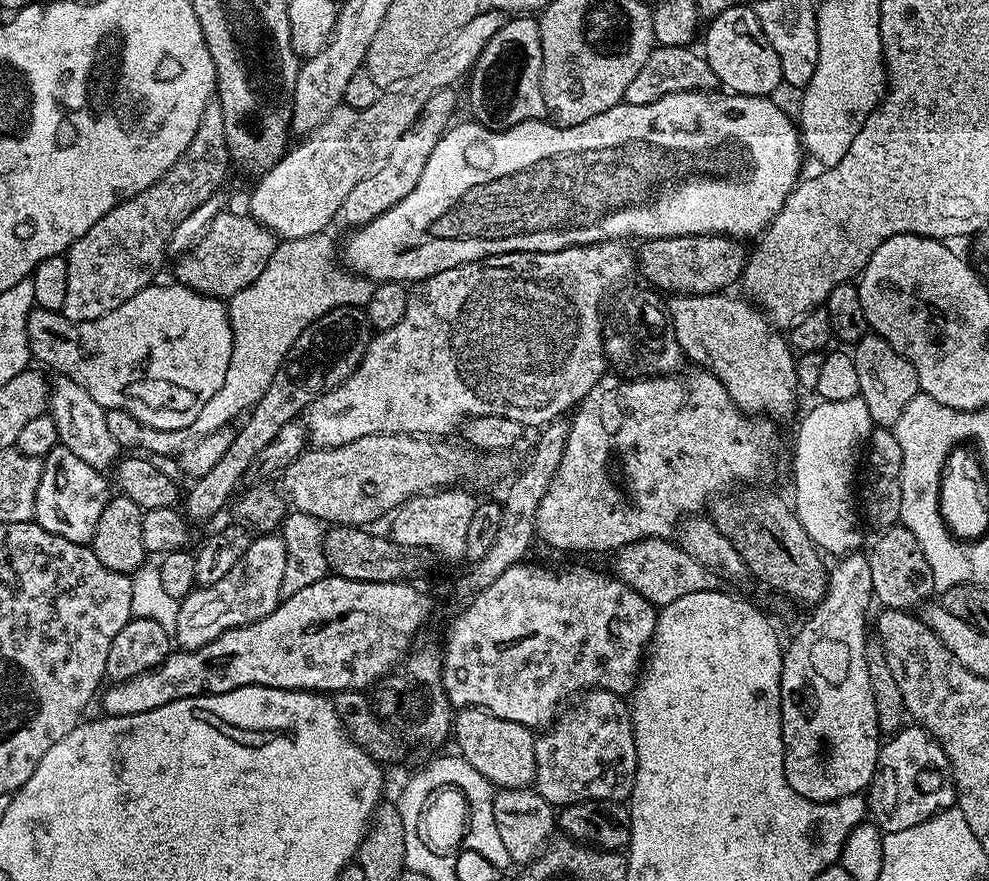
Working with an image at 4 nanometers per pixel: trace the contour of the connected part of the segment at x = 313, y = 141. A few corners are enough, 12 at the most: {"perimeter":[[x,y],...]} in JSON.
{"perimeter":[[481,10],[374,106],[341,103],[289,147],[247,211],[281,241],[341,215],[439,88],[506,22]]}

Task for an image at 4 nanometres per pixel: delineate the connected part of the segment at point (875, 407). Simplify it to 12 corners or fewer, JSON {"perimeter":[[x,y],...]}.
{"perimeter":[[875,334],[851,349],[873,425],[895,426],[922,392],[914,366]]}

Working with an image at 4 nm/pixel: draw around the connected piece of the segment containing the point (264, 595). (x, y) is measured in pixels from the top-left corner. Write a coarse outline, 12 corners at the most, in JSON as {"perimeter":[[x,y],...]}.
{"perimeter":[[279,535],[249,543],[220,581],[180,603],[174,640],[195,650],[281,603]]}

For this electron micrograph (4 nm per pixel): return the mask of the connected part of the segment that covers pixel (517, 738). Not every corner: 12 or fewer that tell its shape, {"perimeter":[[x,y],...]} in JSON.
{"perimeter":[[464,706],[459,755],[497,789],[536,778],[533,729]]}

